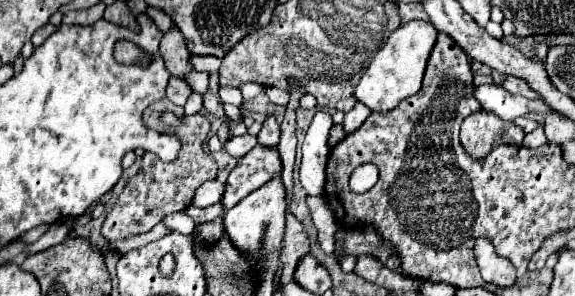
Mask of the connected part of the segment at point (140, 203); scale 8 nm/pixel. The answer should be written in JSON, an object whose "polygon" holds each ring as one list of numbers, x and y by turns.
{"polygon":[[162,98,160,102,154,102,144,110,144,124,146,126,158,126,158,110,160,112,172,110,174,114,182,116,182,124,174,130,176,136,184,140,182,142,182,164,164,163,155,154,145,152,140,167,142,172,136,174,134,178,130,178,130,182,126,184,124,192,120,194,116,206,112,208,112,212,108,214,104,226,102,226,102,236,106,236,109,241,122,239,131,234,148,232,150,228,160,224,168,214,188,208,196,188,202,182,216,178,218,166,216,166,214,158,206,150,202,150,208,130,210,130,208,118,202,114,184,116,184,106,174,106,168,98]]}

